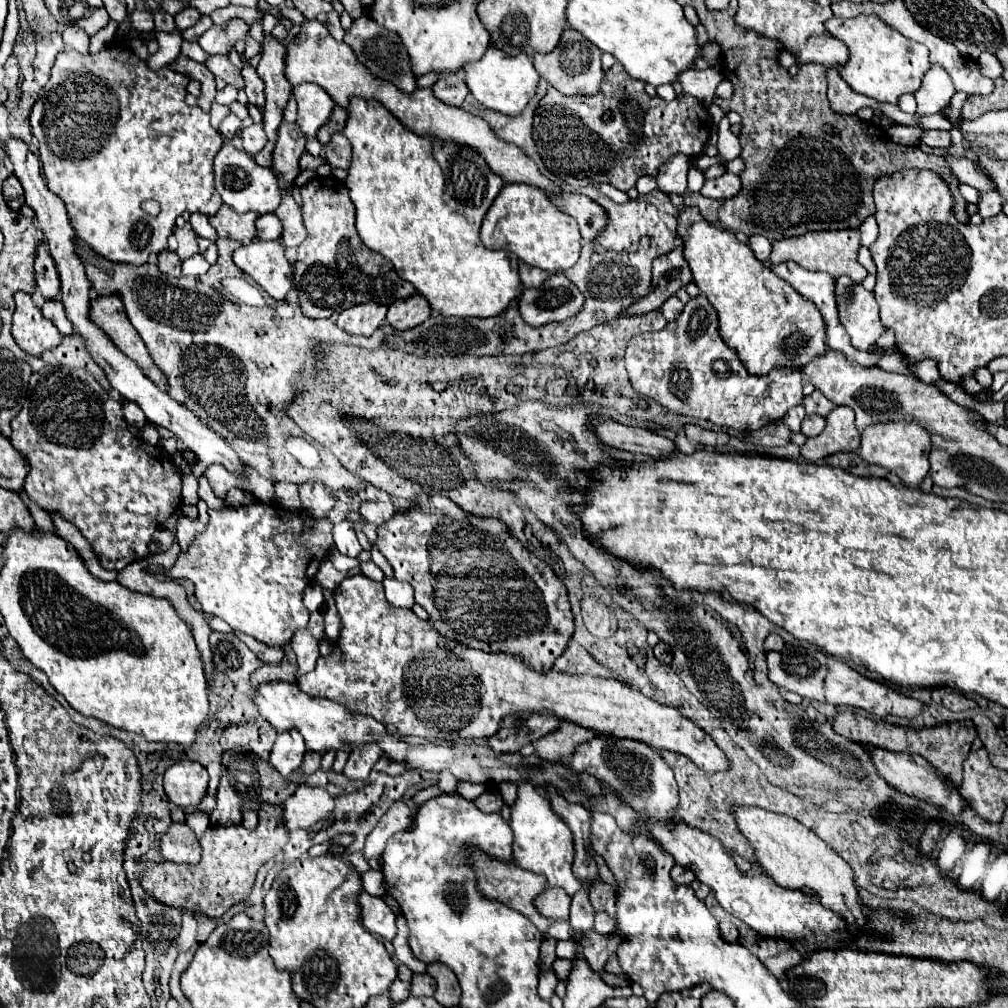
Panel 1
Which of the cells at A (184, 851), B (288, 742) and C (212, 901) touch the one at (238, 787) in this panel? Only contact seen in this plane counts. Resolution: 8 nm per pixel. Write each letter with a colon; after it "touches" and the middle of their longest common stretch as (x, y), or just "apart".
A: apart
B: touches (278, 771)
C: touches (269, 803)

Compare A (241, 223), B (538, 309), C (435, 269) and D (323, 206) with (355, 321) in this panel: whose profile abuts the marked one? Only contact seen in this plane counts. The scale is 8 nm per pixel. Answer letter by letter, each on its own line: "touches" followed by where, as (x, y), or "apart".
A: apart
B: apart
C: apart
D: touches (359, 304)

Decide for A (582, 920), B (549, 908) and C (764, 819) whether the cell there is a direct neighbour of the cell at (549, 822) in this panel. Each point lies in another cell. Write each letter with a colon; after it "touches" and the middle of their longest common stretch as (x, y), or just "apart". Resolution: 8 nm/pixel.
A: touches (578, 891)
B: touches (561, 888)
C: apart

